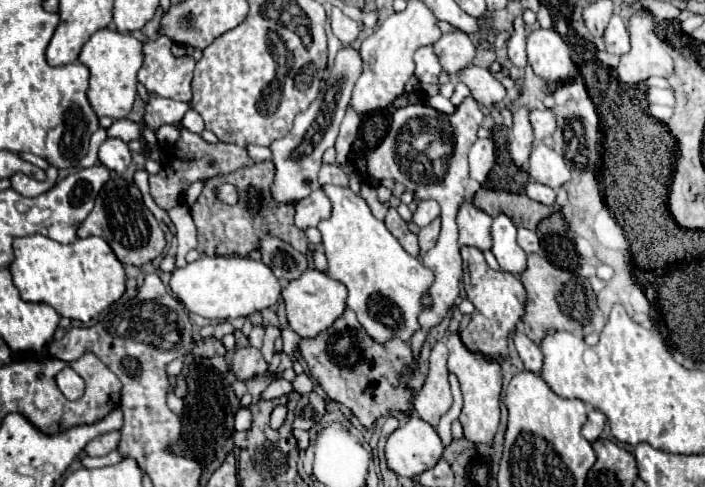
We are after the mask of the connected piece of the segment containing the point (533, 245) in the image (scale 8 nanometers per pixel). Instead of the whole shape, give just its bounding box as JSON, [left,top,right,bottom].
[517,228,541,254]

